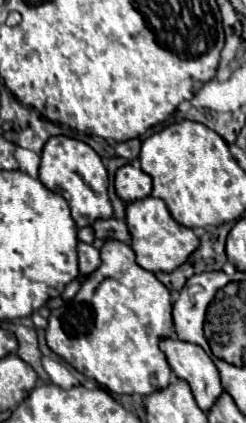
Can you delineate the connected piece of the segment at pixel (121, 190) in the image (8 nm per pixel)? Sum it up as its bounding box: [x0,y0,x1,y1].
[114,164,152,204]

